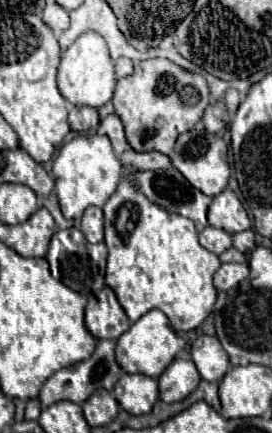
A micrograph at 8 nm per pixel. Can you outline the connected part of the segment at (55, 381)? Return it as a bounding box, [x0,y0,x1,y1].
[39,340,121,408]

